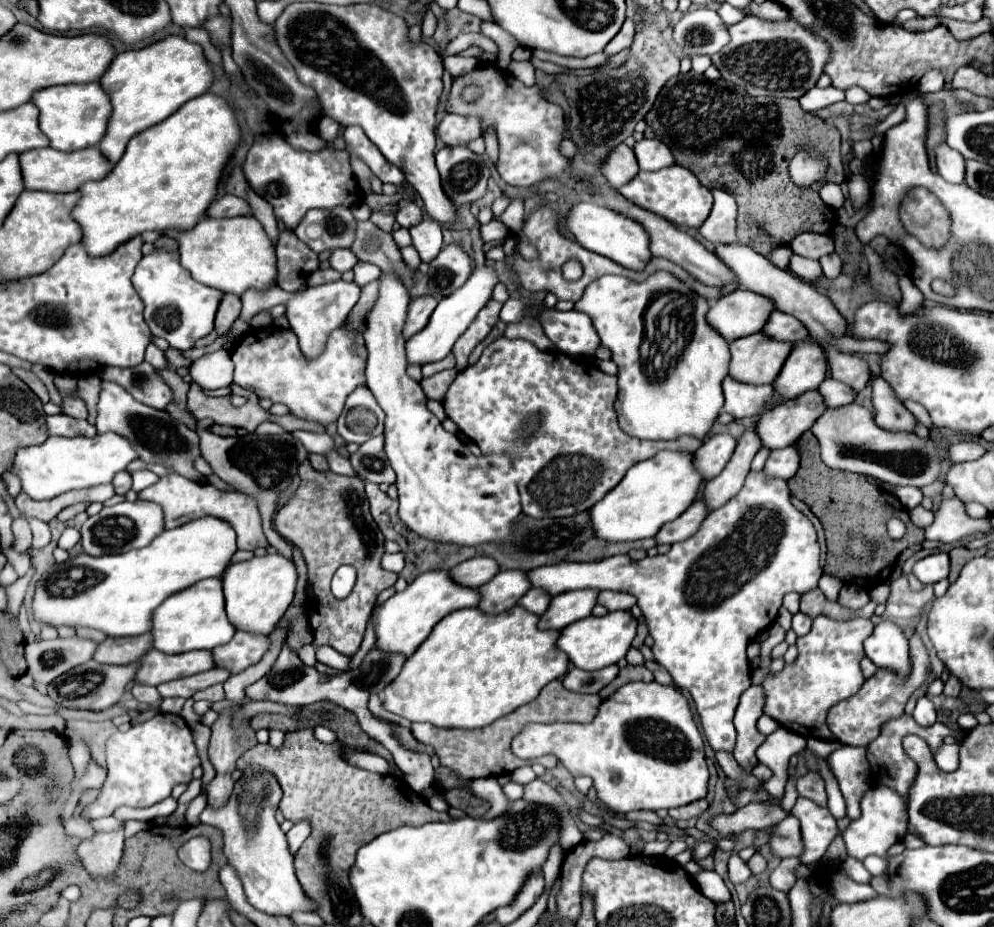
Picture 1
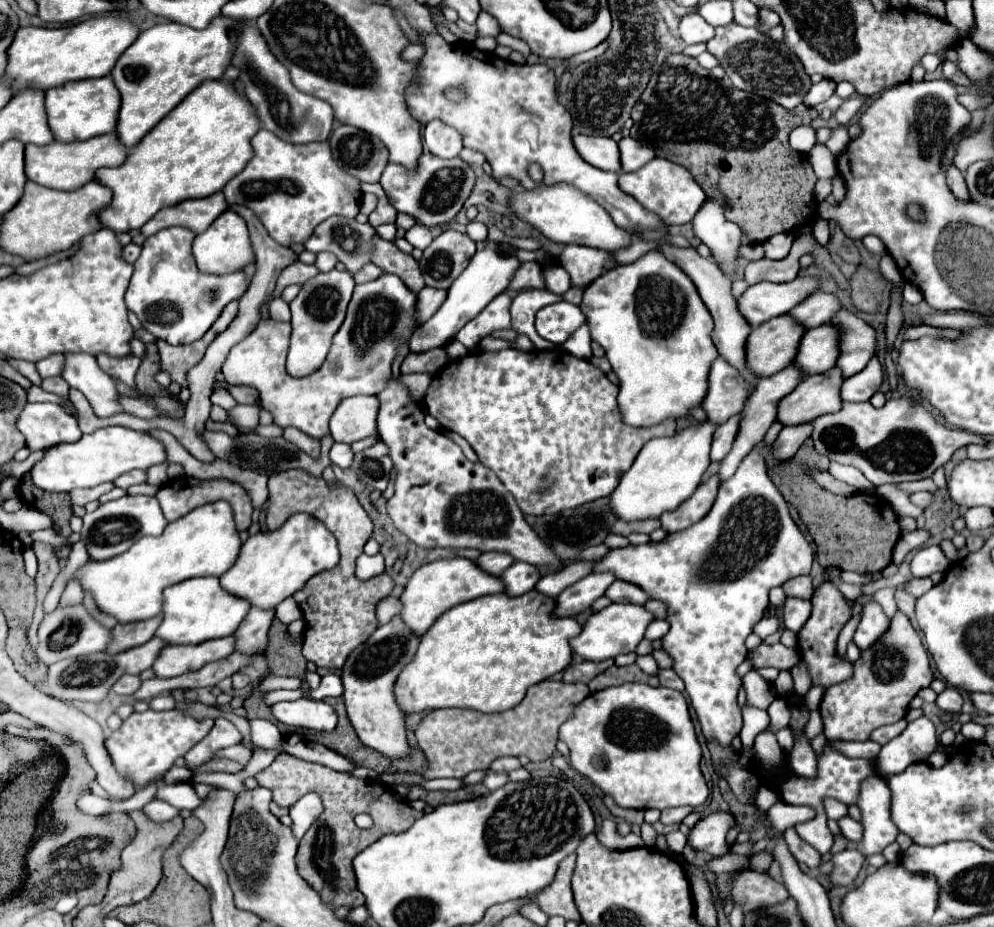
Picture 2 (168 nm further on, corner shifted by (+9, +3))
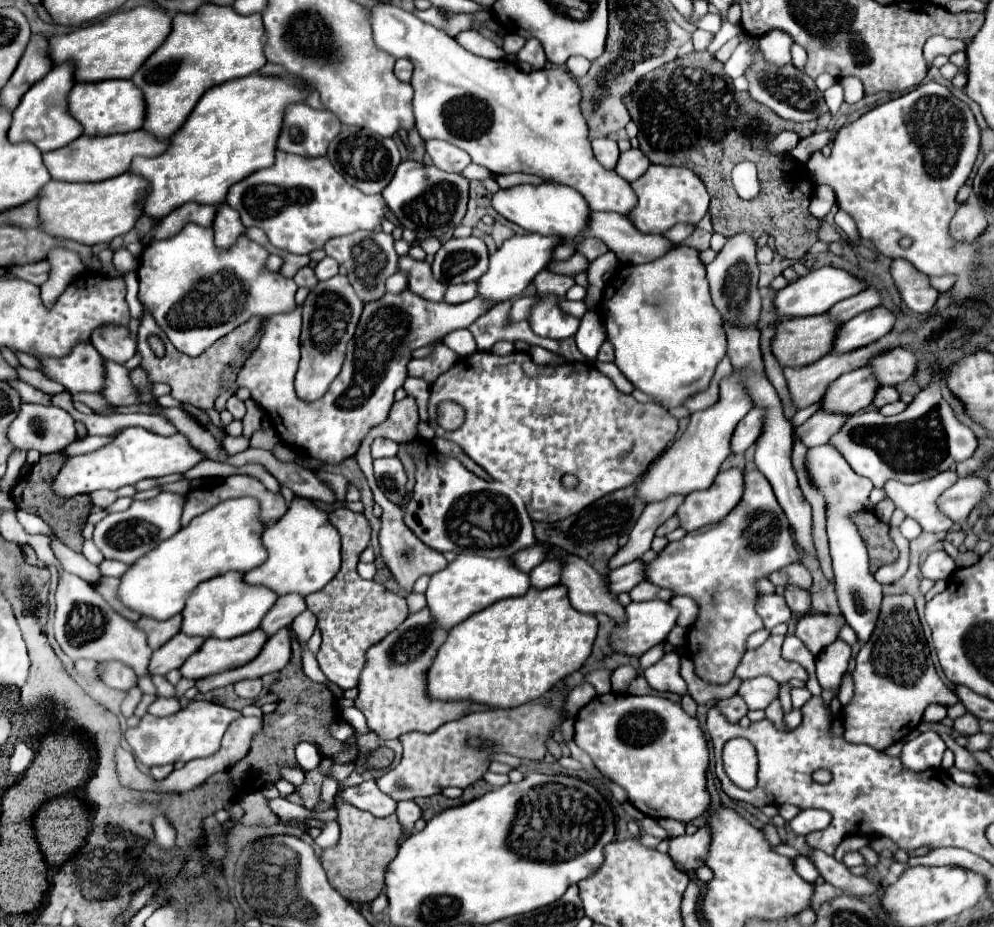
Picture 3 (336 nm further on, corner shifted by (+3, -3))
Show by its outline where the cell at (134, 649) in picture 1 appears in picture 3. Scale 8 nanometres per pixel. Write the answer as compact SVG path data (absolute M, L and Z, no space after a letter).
M176 614L164 622L158 622L158 620L152 620L152 618L140 618L138 622L138 628L142 628L148 636L148 644L152 650L160 648L162 644L166 644L172 636L176 636L180 632L180 624L182 624L182 616Z

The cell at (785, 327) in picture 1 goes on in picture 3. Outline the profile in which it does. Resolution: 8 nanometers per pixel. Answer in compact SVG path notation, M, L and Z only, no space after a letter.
M868 288L868 290L862 290L856 296L840 300L826 314L830 316L830 320L842 324L842 322L846 322L846 320L850 320L850 318L866 312L866 310L876 308L878 304L880 304L880 294L876 290L872 290L872 288Z

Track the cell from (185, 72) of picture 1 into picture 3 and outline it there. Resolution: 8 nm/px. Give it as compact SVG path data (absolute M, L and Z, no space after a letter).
M206 4L196 14L176 14L170 36L130 78L134 86L140 88L144 94L146 112L142 130L150 132L156 140L168 140L184 124L184 120L188 118L188 114L208 88L258 72L266 64L262 46L264 46L264 26L260 14L240 16L230 6L216 6L216 4Z

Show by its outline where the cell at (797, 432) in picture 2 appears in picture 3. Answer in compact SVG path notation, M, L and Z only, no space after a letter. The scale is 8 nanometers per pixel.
M818 412L810 416L802 426L796 428L796 436L806 448L814 448L820 444L826 444L832 434L838 432L838 428L844 424L844 414L830 414L830 412Z

